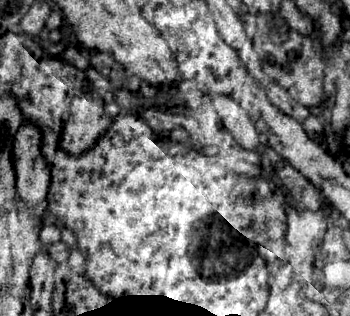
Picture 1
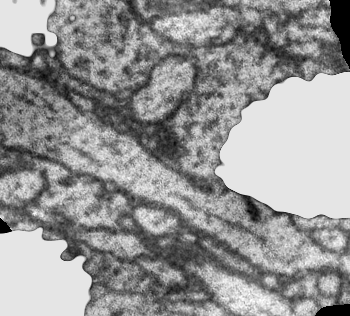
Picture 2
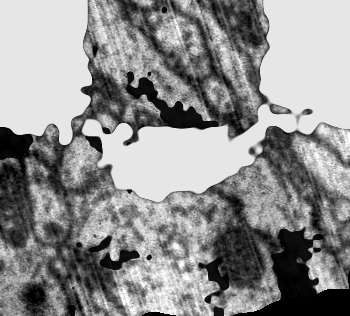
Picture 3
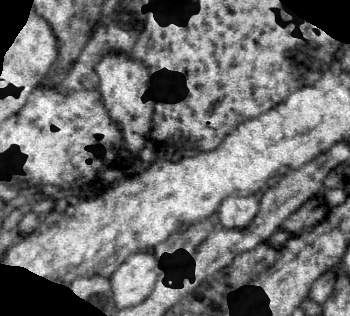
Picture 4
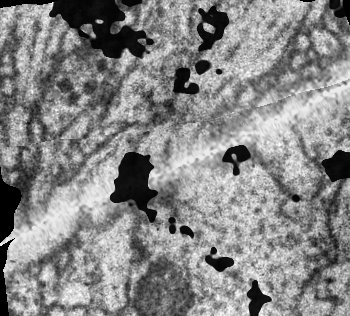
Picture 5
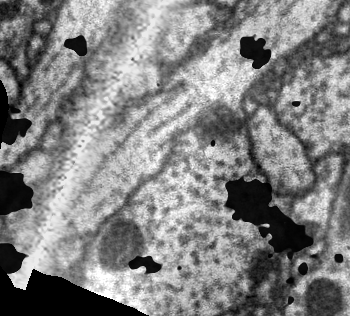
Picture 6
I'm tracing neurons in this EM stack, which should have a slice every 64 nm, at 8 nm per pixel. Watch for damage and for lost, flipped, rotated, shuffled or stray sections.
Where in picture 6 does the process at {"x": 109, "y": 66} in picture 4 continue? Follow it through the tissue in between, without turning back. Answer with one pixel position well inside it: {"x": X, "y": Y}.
{"x": 279, "y": 155}

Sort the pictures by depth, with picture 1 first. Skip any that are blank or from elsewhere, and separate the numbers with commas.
1, 5, 2, 3, 6, 4

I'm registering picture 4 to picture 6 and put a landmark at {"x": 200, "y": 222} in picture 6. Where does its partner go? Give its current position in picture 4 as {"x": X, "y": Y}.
{"x": 223, "y": 59}

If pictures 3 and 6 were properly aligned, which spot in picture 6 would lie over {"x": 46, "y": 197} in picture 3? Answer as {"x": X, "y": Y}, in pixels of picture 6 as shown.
{"x": 315, "y": 194}

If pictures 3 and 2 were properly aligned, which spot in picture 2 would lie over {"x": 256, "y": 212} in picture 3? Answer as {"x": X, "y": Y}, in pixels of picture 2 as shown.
{"x": 277, "y": 224}

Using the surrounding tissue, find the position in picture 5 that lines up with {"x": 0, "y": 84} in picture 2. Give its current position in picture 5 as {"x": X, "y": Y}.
{"x": 279, "y": 20}

